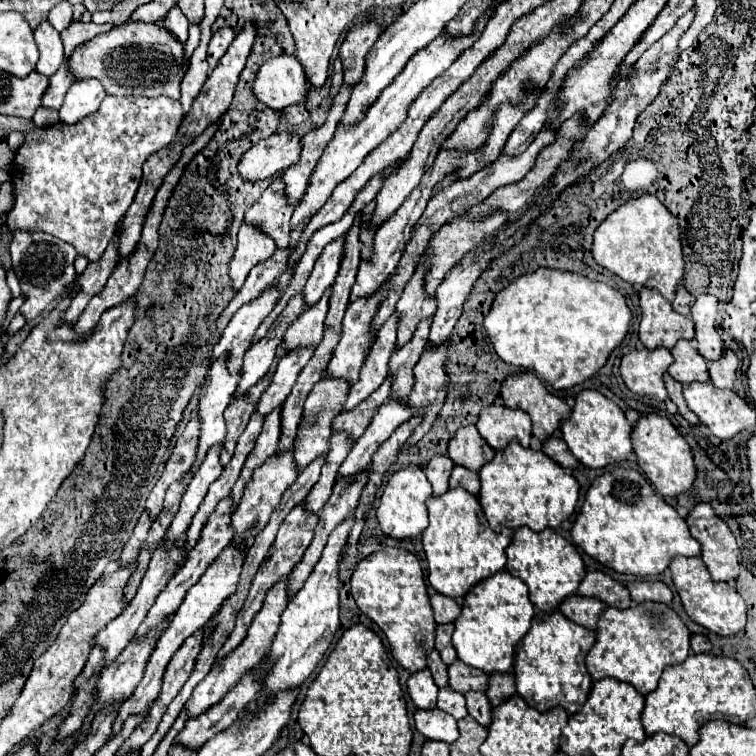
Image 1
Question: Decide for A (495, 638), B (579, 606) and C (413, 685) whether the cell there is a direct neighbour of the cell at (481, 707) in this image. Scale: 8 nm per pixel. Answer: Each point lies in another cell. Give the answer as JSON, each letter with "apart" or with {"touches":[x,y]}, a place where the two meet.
{"A":"apart","B":"apart","C":"apart"}

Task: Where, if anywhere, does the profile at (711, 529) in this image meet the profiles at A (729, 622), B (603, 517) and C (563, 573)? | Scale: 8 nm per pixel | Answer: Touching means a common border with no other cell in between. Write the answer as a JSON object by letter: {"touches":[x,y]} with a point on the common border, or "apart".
{"A":{"touches":[709,571]},"B":{"touches":[693,537]},"C":"apart"}

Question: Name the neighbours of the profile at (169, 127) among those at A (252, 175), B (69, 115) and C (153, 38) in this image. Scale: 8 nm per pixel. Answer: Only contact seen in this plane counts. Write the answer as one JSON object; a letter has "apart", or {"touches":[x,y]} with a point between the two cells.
{"A":"apart","B":{"touches":[85,115]},"C":{"touches":[144,96]}}

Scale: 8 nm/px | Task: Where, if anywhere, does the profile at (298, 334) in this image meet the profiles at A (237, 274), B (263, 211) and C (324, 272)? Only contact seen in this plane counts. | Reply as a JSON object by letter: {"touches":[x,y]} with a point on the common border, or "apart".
{"A":"apart","B":"apart","C":{"touches":[319,299]}}

